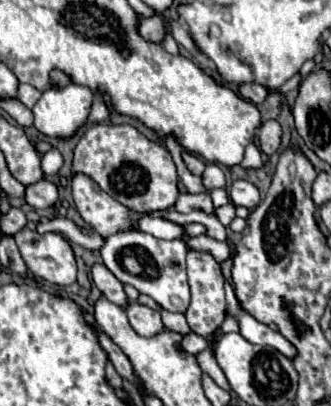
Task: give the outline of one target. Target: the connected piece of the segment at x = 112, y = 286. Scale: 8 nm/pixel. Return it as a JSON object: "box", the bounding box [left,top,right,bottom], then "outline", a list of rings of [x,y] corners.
{"box":[92,264,128,306],"outline":[[[94,264],[92,266],[92,280],[110,302],[114,302],[118,306],[128,304],[128,298],[124,294],[124,286],[120,284],[120,280],[104,264]]]}

